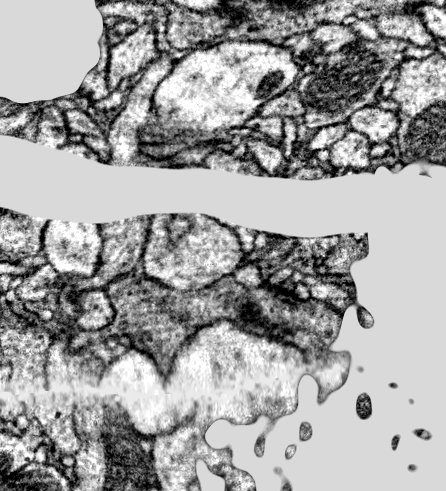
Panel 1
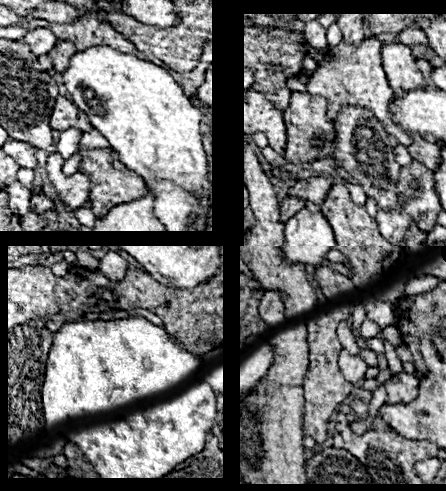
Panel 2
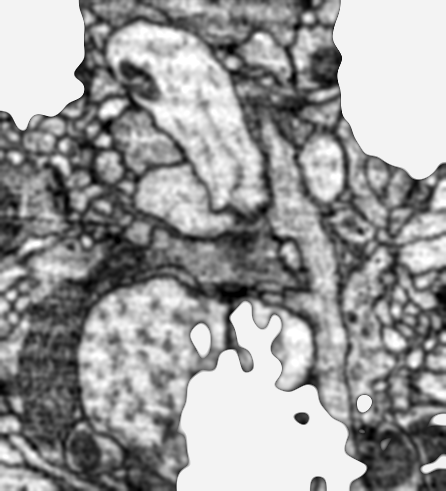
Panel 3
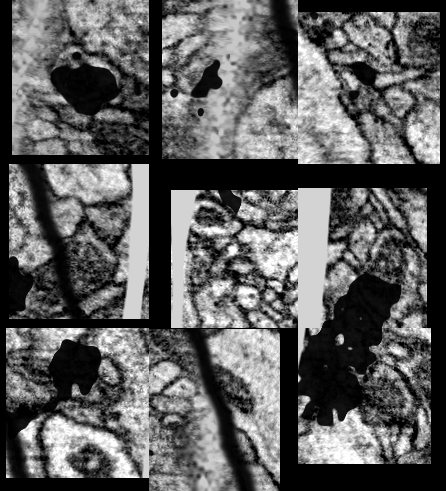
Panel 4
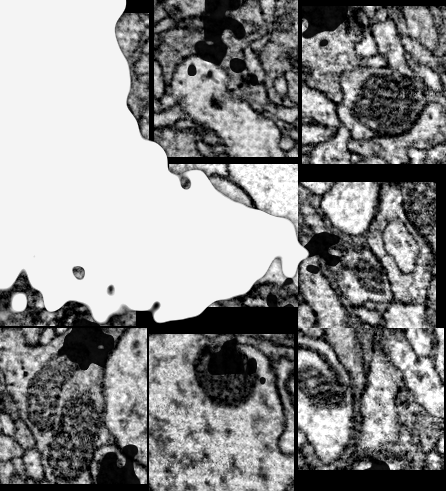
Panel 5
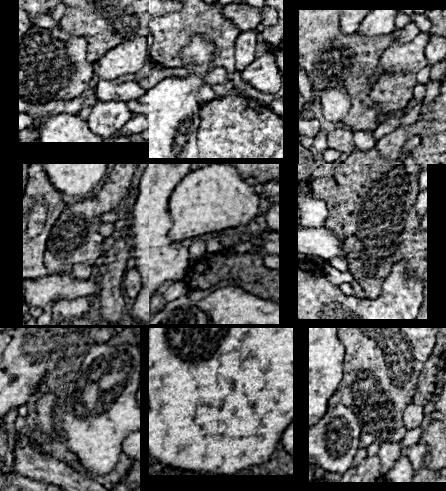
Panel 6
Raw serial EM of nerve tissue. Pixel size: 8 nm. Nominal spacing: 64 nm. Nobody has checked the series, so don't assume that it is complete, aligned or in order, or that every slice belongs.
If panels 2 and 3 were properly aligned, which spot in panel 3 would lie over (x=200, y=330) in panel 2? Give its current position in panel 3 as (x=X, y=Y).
(x=227, y=279)

